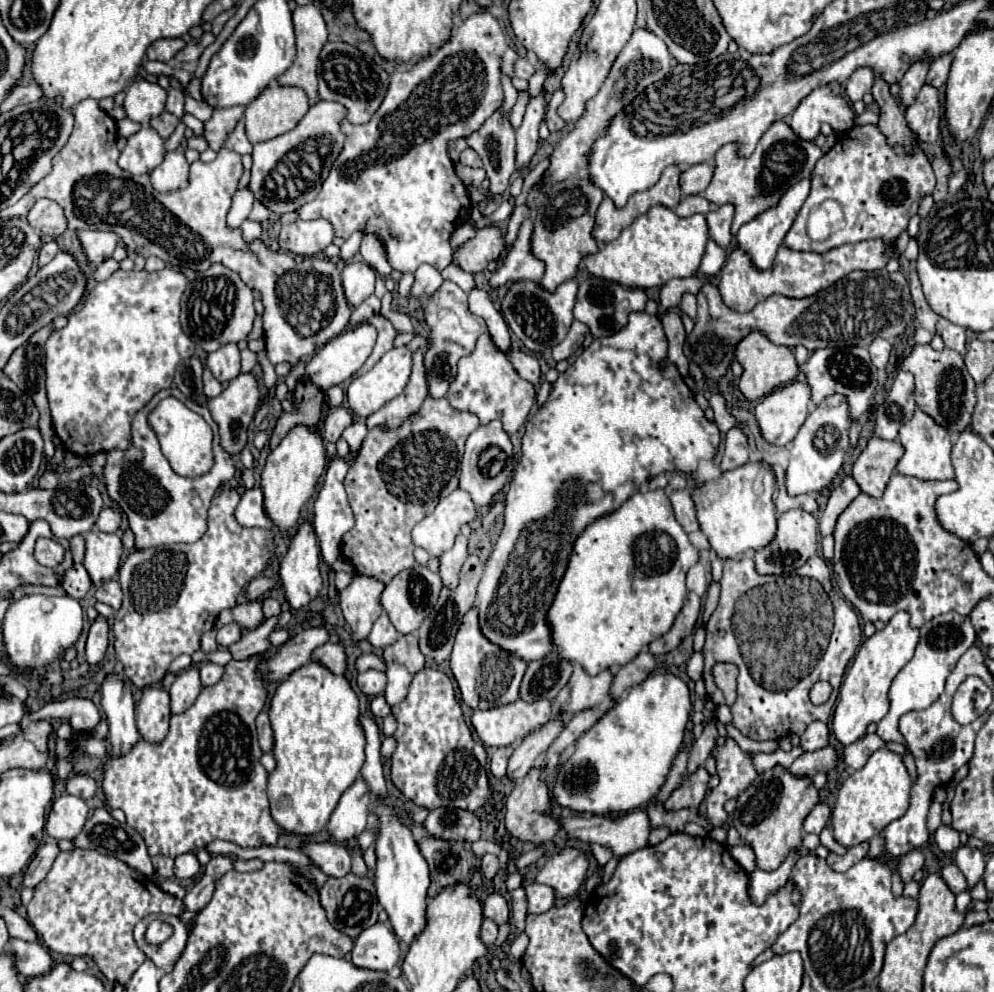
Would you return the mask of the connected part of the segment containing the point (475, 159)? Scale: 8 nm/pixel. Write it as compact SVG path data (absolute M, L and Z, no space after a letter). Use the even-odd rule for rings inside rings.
M465 149L463 153L461 153L461 159L459 159L459 163L461 165L465 165L465 167L483 167L483 163L479 161L479 155L473 151L473 149Z

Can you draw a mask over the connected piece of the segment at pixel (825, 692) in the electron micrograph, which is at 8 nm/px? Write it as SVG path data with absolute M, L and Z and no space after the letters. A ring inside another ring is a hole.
M821 681L821 683L815 683L811 687L811 695L809 697L811 697L813 703L825 703L829 695L831 695L831 685L825 683L825 681Z

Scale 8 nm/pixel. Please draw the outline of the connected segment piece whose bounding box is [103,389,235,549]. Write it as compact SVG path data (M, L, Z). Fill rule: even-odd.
M165 389L165 391L157 393L143 409L139 409L139 413L135 413L133 423L131 423L129 449L107 451L107 463L103 467L103 479L105 479L107 493L127 515L129 529L135 535L137 549L149 549L149 547L157 547L157 545L169 545L169 543L195 543L195 541L199 541L207 529L207 509L209 509L211 497L217 493L217 489L223 483L231 481L233 475L235 475L233 461L219 445L217 423L213 421L209 409L183 397L177 389ZM171 395L179 397L189 409L199 413L213 431L214 465L211 471L205 473L203 477L179 477L173 469L165 469L165 459L159 459L159 441L147 423L147 413L163 397L171 397ZM159 483L165 489L165 495L159 495Z

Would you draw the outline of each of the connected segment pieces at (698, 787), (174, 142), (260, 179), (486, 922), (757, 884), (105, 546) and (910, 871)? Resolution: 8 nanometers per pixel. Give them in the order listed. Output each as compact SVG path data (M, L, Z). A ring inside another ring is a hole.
M699 767L665 801L665 811L675 811L675 809L683 809L683 807L699 807L701 801L705 799L707 787L709 787L709 773L707 773L705 767Z
M181 121L181 123L177 125L175 133L165 141L165 149L167 149L167 151L175 151L175 149L179 147L179 143L183 141L183 131L185 131L185 123Z
M319 101L307 111L299 125L275 139L253 145L253 167L249 189L271 213L283 215L297 211L301 205L313 201L331 171L333 161L343 149L345 135L341 133L341 119L345 107L333 101Z
M483 919L483 925L481 925L481 941L485 945L493 945L495 939L497 939L497 925L491 919Z
M791 853L787 857L787 861L777 869L777 871L761 871L755 869L753 873L749 873L749 897L751 901L755 901L755 905L763 905L767 901L767 897L771 897L771 893L779 891L791 873L791 867L797 861L797 853Z
M93 529L85 533L85 543L87 543L87 551L85 551L83 565L93 585L113 579L119 571L119 561L123 553L121 539L113 533L103 533Z
M913 849L911 853L903 855L903 857L899 859L899 875L901 875L903 883L909 883L909 881L913 879L915 871L923 867L923 863L925 863L925 855L923 855L923 851L919 851L919 849Z

